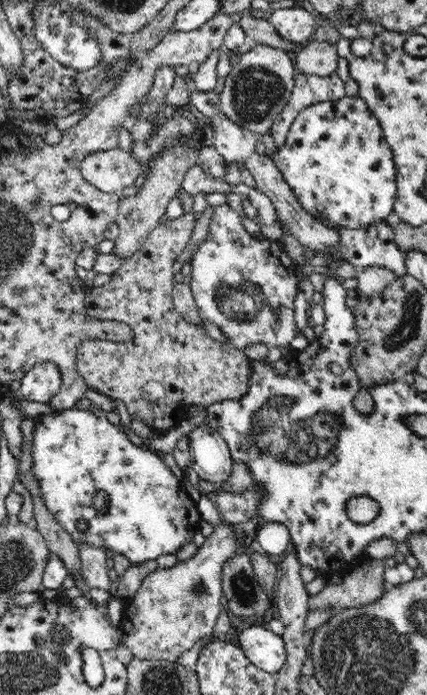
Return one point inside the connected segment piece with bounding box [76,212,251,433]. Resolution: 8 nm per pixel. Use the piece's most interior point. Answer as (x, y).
(170, 364)

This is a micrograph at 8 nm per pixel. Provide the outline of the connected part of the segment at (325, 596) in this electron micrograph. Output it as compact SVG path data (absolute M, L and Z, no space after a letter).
M372 559L342 576L341 584L327 585L317 594L309 595L309 612L324 608L336 611L360 608L380 600L386 592L383 559Z

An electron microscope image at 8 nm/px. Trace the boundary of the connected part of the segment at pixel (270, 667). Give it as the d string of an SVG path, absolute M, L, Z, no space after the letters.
M251 625L240 631L236 644L257 668L275 676L287 659L283 637L272 632L267 625Z

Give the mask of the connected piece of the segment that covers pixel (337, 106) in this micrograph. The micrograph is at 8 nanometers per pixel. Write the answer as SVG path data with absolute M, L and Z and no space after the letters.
M348 97L342 100L320 102L318 104L310 105L305 108L293 121L290 126L286 140L279 146L272 154L269 155L274 161L274 164L281 170L285 181L288 183L294 197L298 199L298 204L308 214L318 219L318 216L323 218L323 223L330 228L332 226L341 226L342 228L368 228L370 224L378 222L378 220L385 220L387 216L392 214L397 196L396 186L396 165L394 165L394 157L392 156L392 149L386 142L383 129L379 124L377 116L368 108L366 102L361 97Z

